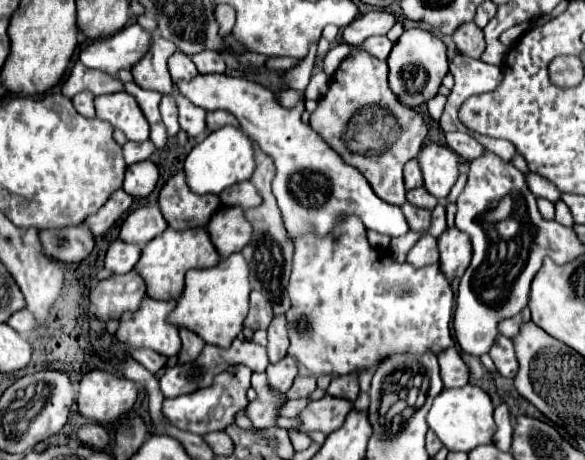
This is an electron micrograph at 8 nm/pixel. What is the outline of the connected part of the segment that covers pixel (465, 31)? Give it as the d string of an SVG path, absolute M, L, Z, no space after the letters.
M465 22L465 26L459 26L453 32L453 42L461 54L471 58L479 58L485 50L483 30L475 22Z

